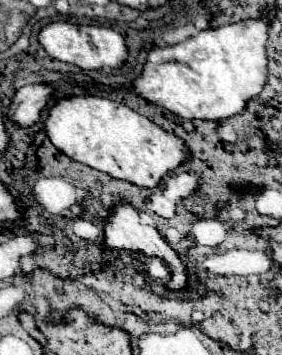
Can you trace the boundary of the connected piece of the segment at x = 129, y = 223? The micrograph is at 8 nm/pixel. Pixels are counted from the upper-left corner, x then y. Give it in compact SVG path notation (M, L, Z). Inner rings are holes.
M117 204L111 218L107 220L107 226L105 226L105 248L107 250L131 250L131 252L141 252L141 254L147 254L147 256L159 256L171 270L171 280L167 284L169 290L179 290L179 288L185 288L185 282L187 282L187 276L185 276L185 266L179 258L179 254L163 240L163 236L157 232L155 226L151 224L145 224L141 214L131 206L131 204Z

